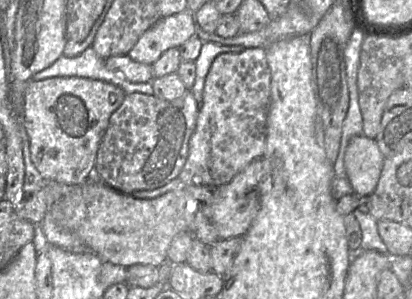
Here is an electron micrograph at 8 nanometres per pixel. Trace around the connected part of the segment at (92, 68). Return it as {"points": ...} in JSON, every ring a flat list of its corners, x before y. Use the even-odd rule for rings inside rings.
{"points":[[94,32,79,43,71,44,72,47,87,44,87,49,75,57,65,57,62,55,51,66,33,75,33,81,40,81,55,77,79,77,94,80,101,80,121,88,125,94,143,93,153,95,154,90,151,82,132,83,121,73,109,70,105,65,105,59,98,56,92,47,88,48]]}

